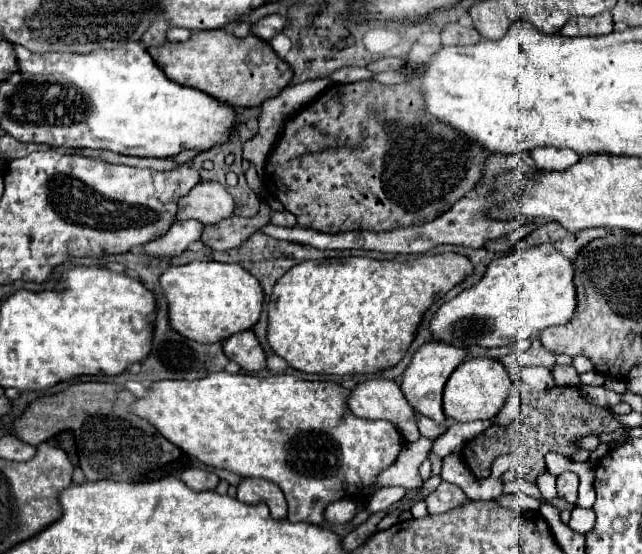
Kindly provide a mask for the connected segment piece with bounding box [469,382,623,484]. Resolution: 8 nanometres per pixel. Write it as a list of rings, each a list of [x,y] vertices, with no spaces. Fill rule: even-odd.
[[[519,384],[519,396],[521,396],[521,412],[515,418],[513,424],[505,426],[503,432],[499,426],[489,426],[485,432],[481,432],[477,438],[473,438],[469,442],[469,450],[471,450],[471,472],[477,478],[489,478],[491,474],[491,462],[501,456],[501,454],[515,454],[515,462],[513,468],[507,470],[501,480],[509,482],[513,478],[523,478],[529,482],[537,482],[537,476],[547,472],[545,468],[545,460],[543,456],[547,452],[559,452],[563,456],[571,456],[577,446],[575,442],[583,436],[589,434],[611,434],[615,430],[619,430],[623,424],[611,414],[609,408],[599,408],[591,402],[587,402],[581,396],[579,388],[569,388],[569,386],[557,386],[551,390],[537,390],[537,388],[529,388],[527,384]]]

